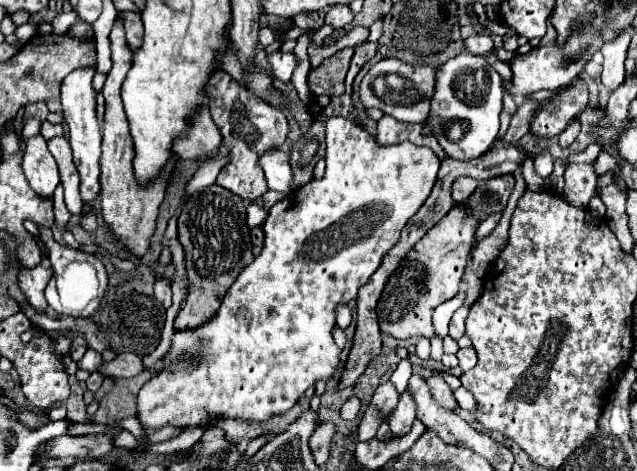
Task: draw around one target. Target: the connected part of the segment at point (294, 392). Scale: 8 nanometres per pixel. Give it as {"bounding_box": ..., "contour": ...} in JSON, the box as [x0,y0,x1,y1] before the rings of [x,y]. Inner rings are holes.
{"bounding_box":[137,117,441,429],"contour":[[[343,117],[327,119],[325,127],[327,167],[323,179],[311,179],[271,207],[263,225],[263,251],[239,273],[223,297],[217,315],[195,331],[187,329],[173,335],[161,373],[139,391],[137,419],[141,425],[153,429],[177,425],[185,429],[199,423],[209,425],[217,417],[265,421],[291,409],[311,385],[319,379],[329,381],[333,375],[341,353],[333,341],[337,303],[349,303],[357,297],[359,287],[377,271],[383,255],[397,243],[409,217],[413,217],[429,197],[441,161],[429,147],[419,147],[409,141],[379,147],[363,127]]]}

